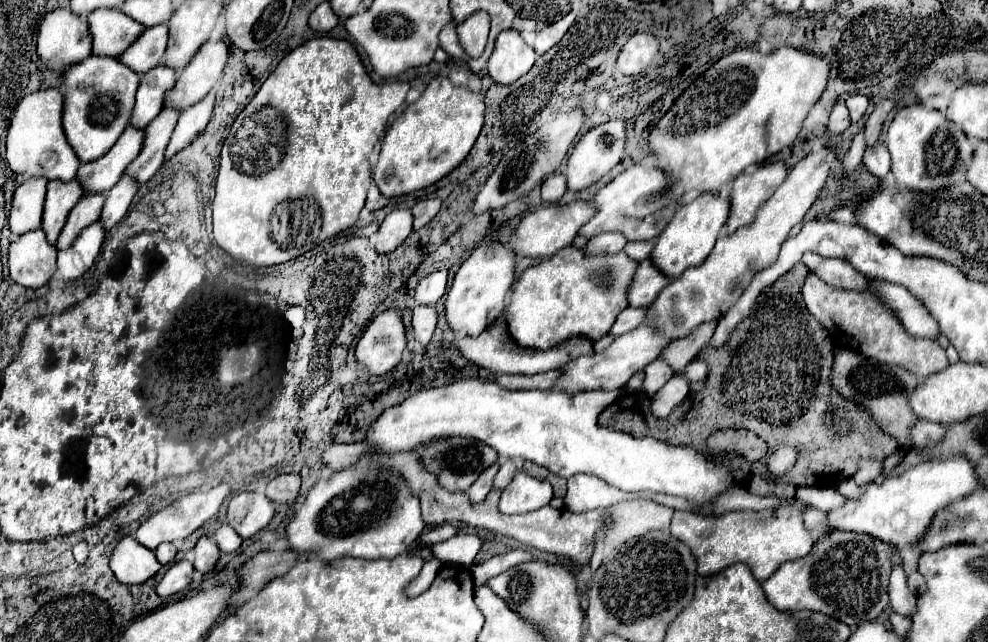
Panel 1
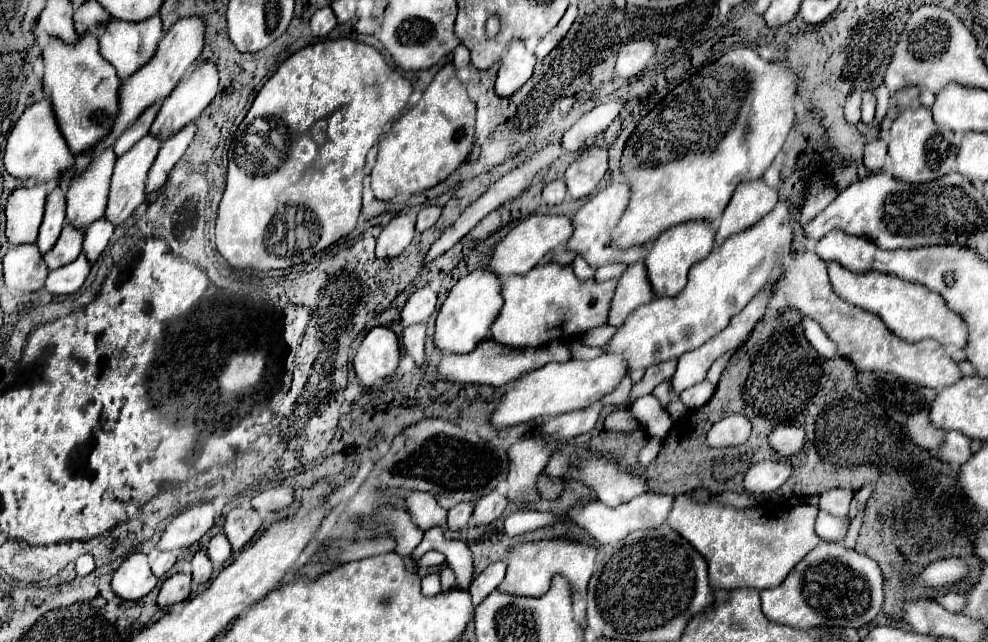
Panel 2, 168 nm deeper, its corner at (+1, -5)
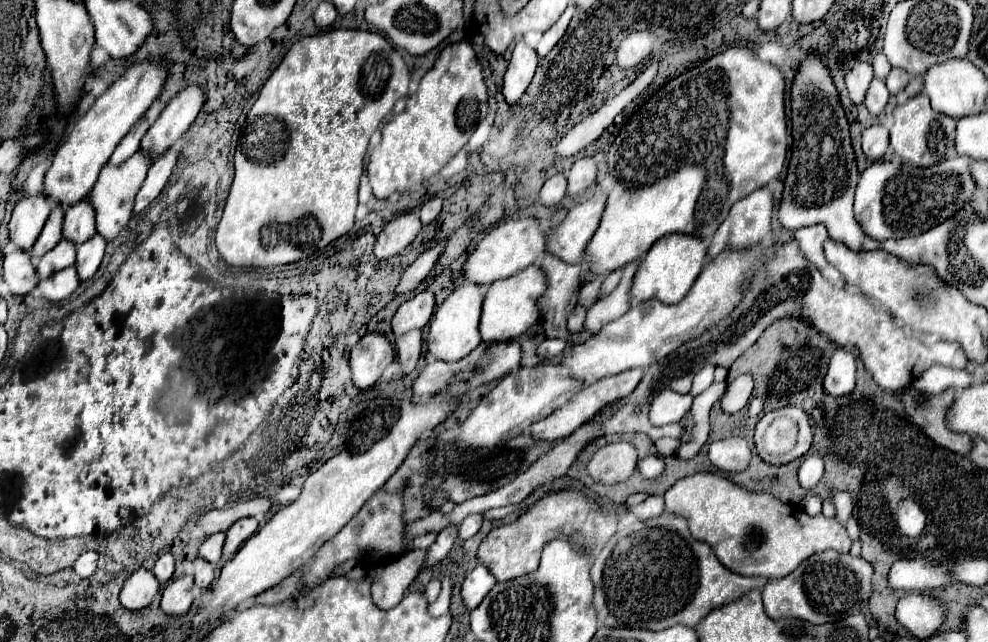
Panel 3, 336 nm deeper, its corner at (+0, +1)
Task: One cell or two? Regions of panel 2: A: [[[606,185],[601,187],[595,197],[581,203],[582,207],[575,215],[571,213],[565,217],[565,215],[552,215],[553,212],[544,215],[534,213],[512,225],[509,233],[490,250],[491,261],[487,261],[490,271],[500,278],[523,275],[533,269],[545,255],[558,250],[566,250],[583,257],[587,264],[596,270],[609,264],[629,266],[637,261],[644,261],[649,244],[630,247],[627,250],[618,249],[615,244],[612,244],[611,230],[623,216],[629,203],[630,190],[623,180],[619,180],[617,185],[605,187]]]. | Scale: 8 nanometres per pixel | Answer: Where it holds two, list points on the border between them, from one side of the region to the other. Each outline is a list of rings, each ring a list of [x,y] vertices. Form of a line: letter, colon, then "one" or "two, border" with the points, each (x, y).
A: two, border (571, 215), (572, 232), (566, 241), (566, 249)

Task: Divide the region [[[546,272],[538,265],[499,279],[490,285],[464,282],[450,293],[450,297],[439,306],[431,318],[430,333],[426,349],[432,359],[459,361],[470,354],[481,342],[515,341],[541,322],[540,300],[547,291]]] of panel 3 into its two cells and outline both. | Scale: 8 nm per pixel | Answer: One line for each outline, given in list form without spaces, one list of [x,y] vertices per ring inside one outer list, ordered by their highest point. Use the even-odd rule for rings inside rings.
[[[539,264],[530,265],[512,277],[494,281],[486,292],[480,316],[482,342],[515,341],[538,325],[542,317],[540,300],[547,291],[547,284],[546,272]]]
[[[464,282],[462,286],[450,293],[450,297],[446,297],[443,303],[436,306],[433,318],[429,323],[430,333],[425,346],[432,359],[459,361],[474,351],[478,345],[481,345],[480,316],[487,291],[486,285]]]

